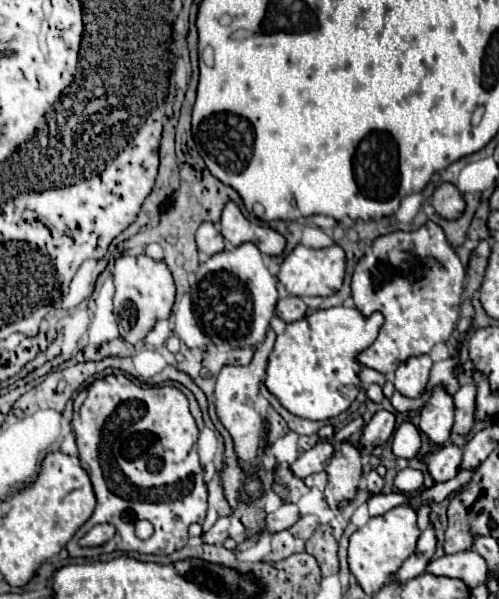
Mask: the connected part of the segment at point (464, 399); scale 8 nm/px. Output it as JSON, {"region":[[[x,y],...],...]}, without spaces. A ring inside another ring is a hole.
{"region":[[[463,382],[461,388],[453,394],[453,404],[455,404],[453,432],[461,434],[461,436],[469,434],[473,424],[477,422],[477,418],[475,418],[475,396],[477,396],[477,386],[473,382]]]}

